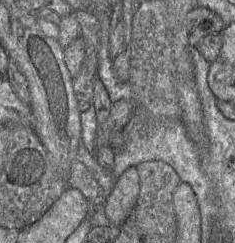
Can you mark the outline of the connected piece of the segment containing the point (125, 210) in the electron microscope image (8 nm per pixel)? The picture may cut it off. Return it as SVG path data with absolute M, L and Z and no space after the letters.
M130 167L115 182L104 206L105 213L114 227L120 227L134 209L140 192L136 167Z

